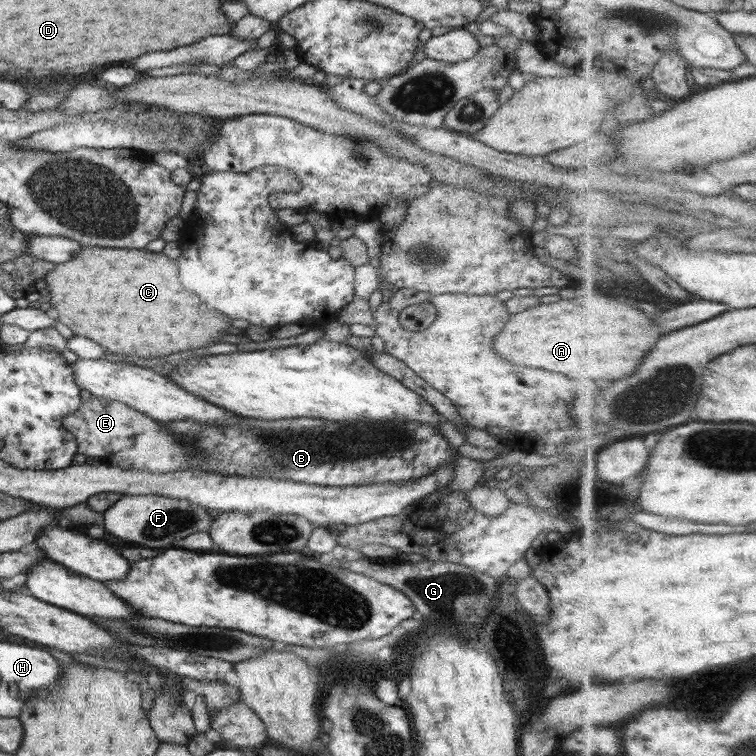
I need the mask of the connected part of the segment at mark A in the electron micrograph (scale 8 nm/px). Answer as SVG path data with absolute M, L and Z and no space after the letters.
M569 292L558 302L540 304L514 314L502 329L492 342L492 347L506 361L510 360L514 364L532 368L544 368L550 372L564 374L568 378L580 378L580 374L586 376L594 374L596 378L606 378L606 380L622 380L624 376L632 376L640 368L648 352L654 350L654 346L666 335L648 312L624 304L620 300L614 300L610 296L596 296L582 292Z

